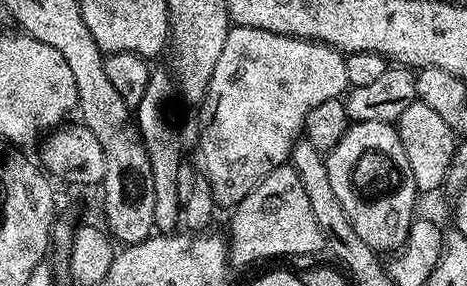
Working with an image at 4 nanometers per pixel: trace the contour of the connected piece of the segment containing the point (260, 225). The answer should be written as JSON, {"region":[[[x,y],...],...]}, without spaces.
{"region":[[[238,26],[229,30],[225,47],[213,69],[213,78],[209,78],[207,92],[197,111],[199,152],[203,155],[201,172],[207,177],[215,203],[222,207],[224,204],[227,208],[240,203],[231,216],[229,260],[232,265],[251,264],[254,260],[267,260],[270,256],[307,256],[324,247],[317,218],[313,218],[313,206],[309,206],[309,194],[305,194],[305,186],[301,186],[297,170],[290,166],[279,167],[290,161],[291,150],[295,141],[300,139],[309,110],[321,106],[321,102],[340,99],[348,91],[346,61],[344,53],[322,44],[320,40],[302,40],[285,32]]]}

